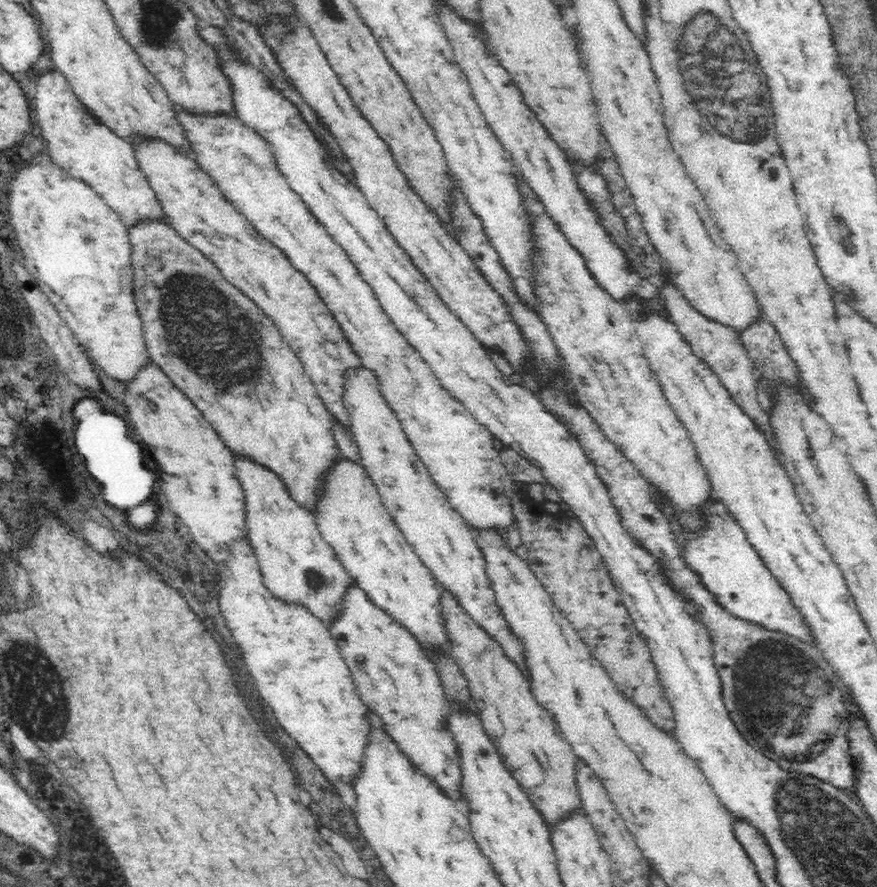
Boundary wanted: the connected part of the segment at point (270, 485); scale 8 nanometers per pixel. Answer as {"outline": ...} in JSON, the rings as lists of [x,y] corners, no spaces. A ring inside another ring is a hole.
{"outline":[[[236,454],[234,470],[244,490],[247,538],[256,551],[264,584],[280,599],[306,604],[327,623],[334,610],[332,604],[341,600],[351,576],[318,530],[315,514],[288,494],[286,482],[276,472],[256,460]]]}

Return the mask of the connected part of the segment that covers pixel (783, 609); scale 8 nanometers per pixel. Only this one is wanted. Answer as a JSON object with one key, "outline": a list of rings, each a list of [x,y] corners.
{"outline":[[[644,480],[644,481],[646,481],[646,483],[648,483],[648,485],[650,485],[650,488],[654,494],[653,498],[655,499],[656,509],[658,509],[658,513],[660,513],[660,515],[662,515],[662,517],[664,517],[664,519],[666,519],[666,521],[670,522],[670,526],[671,526],[670,529],[672,529],[672,535],[674,535],[674,541],[676,541],[676,543],[678,543],[678,549],[680,549],[680,559],[682,559],[682,563],[684,563],[684,565],[686,566],[686,569],[695,572],[696,576],[698,576],[698,580],[700,582],[700,585],[702,585],[702,588],[706,589],[706,591],[708,591],[708,593],[710,593],[712,595],[712,597],[714,597],[714,601],[716,601],[716,603],[718,603],[718,605],[720,605],[720,607],[722,607],[722,609],[724,609],[724,611],[726,611],[726,613],[734,616],[735,619],[742,620],[746,623],[752,623],[754,625],[758,625],[758,627],[762,627],[766,631],[784,634],[788,637],[795,638],[796,640],[798,640],[806,645],[810,645],[810,647],[816,647],[816,649],[818,649],[818,651],[820,651],[820,655],[821,655],[821,650],[819,650],[819,648],[817,648],[817,642],[816,642],[814,633],[812,632],[810,625],[807,623],[805,616],[802,614],[802,611],[797,607],[796,604],[793,603],[793,598],[790,596],[790,593],[781,585],[781,581],[778,580],[778,577],[772,571],[770,571],[770,569],[768,569],[768,567],[766,567],[765,560],[758,554],[757,549],[754,548],[754,545],[747,539],[746,531],[742,528],[742,525],[735,519],[735,516],[731,513],[730,508],[728,508],[728,506],[726,506],[726,504],[724,504],[717,496],[714,496],[713,494],[711,494],[711,490],[710,490],[710,492],[708,492],[708,496],[706,496],[706,500],[702,500],[702,502],[700,502],[700,504],[698,504],[698,506],[696,506],[696,508],[694,508],[694,515],[696,515],[696,519],[698,519],[698,521],[700,521],[700,526],[698,526],[698,528],[689,528],[689,526],[683,526],[683,524],[681,524],[681,522],[679,522],[679,518],[681,517],[681,514],[683,512],[681,512],[681,508],[679,508],[679,506],[677,506],[677,504],[673,504],[673,500],[669,500],[669,496],[665,496],[665,494],[667,492],[661,492],[661,489],[657,488],[656,484],[651,484],[650,482],[647,482],[647,480]]]}

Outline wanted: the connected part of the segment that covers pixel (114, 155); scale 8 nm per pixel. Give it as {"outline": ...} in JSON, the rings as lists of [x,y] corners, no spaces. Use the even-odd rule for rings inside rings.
{"outline":[[[54,68],[34,74],[34,94],[32,108],[36,124],[60,168],[94,186],[127,227],[140,218],[164,217],[152,187],[136,164],[130,142],[102,123],[78,99],[65,74]]]}

